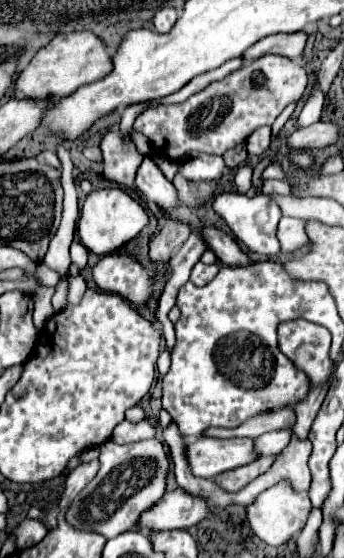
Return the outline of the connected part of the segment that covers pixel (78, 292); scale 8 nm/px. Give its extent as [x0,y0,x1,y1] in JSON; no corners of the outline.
[68,275,86,303]

